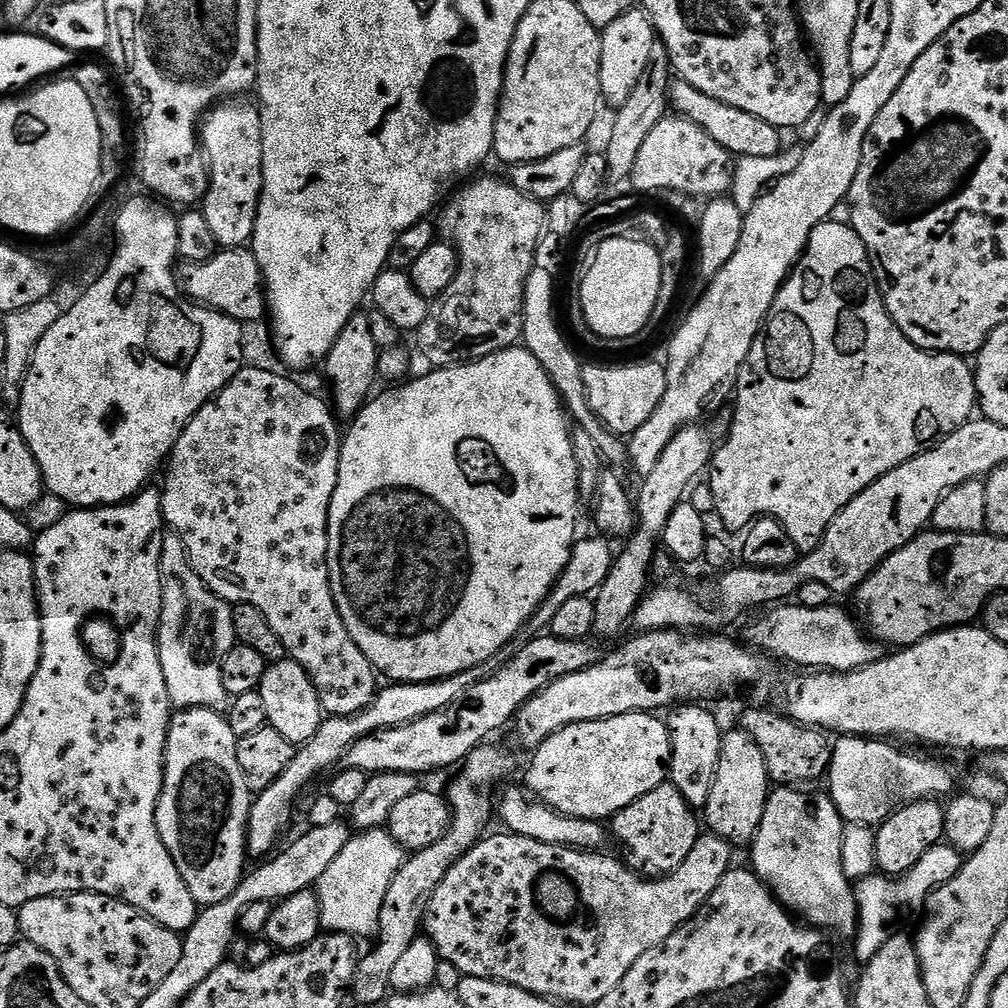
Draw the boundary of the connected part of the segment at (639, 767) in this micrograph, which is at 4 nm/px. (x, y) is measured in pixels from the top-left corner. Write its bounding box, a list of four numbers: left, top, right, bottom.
[526,712,672,821]

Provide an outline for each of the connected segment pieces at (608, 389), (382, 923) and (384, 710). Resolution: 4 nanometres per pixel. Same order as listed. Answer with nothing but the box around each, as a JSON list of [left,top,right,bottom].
[[582,360,666,438],[350,742,512,1004],[247,667,485,858]]

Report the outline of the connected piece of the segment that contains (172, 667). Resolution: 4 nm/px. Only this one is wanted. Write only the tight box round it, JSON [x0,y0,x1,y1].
[160,534,238,710]

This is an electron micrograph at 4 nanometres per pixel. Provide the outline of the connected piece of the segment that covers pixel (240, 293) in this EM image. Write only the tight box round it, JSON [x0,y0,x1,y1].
[182,247,265,322]

